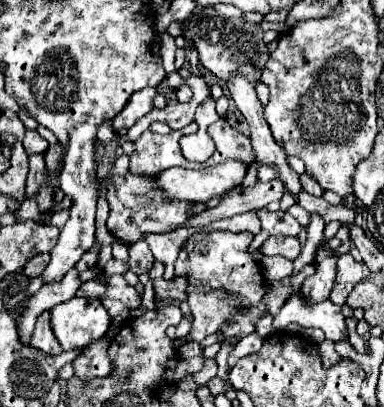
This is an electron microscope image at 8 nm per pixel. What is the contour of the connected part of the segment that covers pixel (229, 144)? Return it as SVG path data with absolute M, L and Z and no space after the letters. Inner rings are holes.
M217 120L207 128L207 134L215 140L215 154L203 164L203 166L213 166L217 162L223 162L227 158L237 158L243 162L253 162L255 154L251 148L251 140L237 130L233 130L225 120Z

